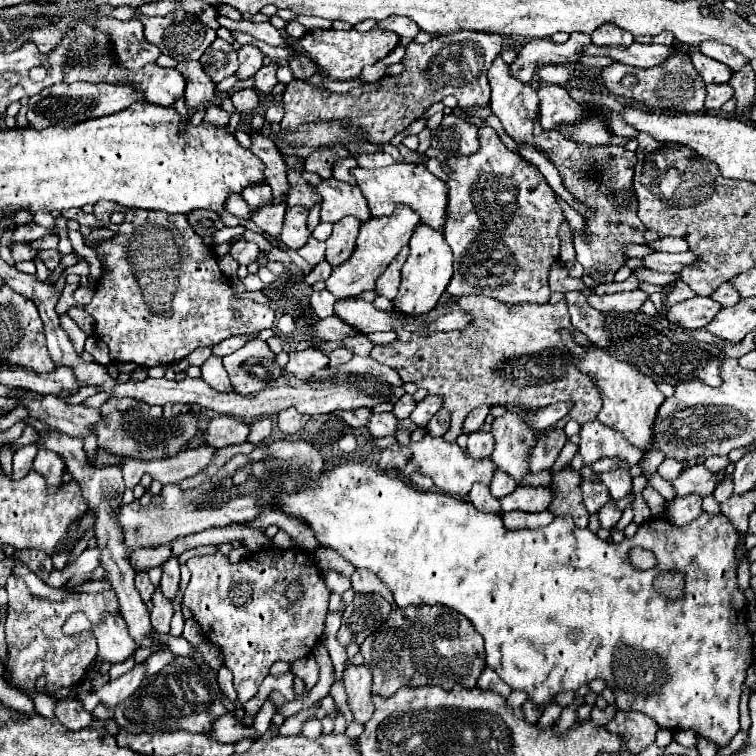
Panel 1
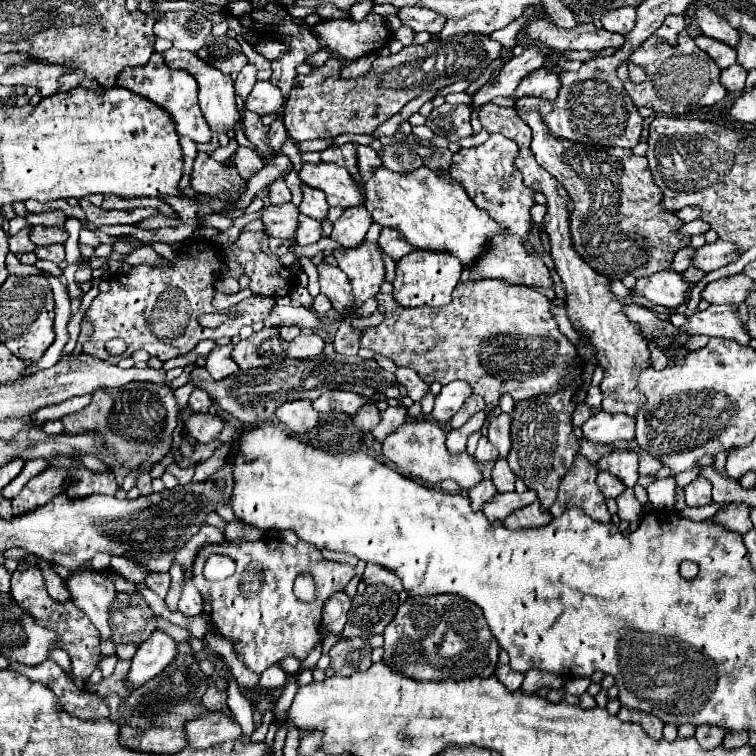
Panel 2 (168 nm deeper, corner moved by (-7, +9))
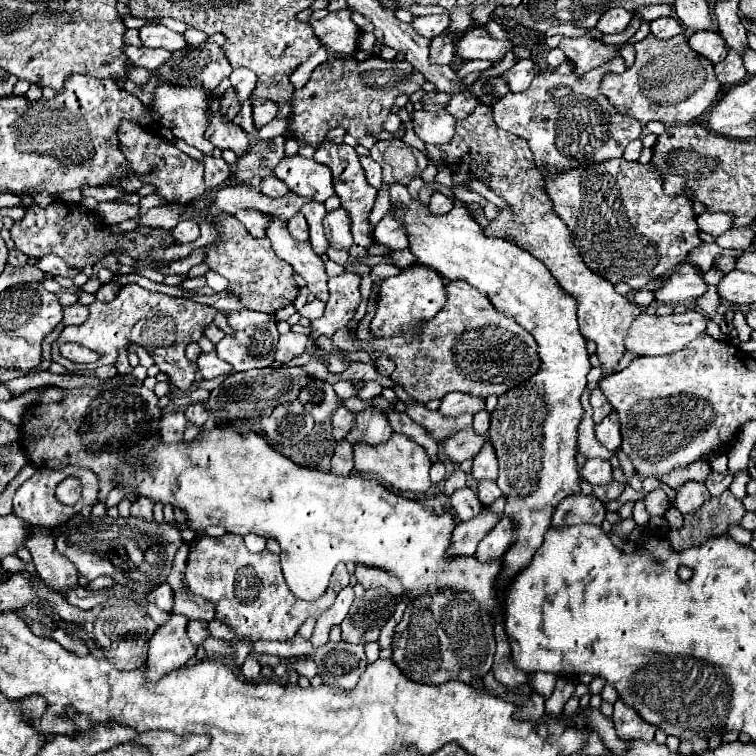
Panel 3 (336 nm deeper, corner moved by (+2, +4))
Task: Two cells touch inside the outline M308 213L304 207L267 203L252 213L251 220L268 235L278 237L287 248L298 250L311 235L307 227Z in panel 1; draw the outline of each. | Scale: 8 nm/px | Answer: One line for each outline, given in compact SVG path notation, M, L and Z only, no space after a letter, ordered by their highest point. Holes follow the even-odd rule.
M279 202L278 204L267 203L267 205L257 208L252 213L251 220L256 223L258 228L267 232L268 235L279 237L286 208L287 204L283 202Z
M287 207L283 216L282 230L278 239L292 250L302 248L311 232L308 231L307 219L309 211L304 207Z

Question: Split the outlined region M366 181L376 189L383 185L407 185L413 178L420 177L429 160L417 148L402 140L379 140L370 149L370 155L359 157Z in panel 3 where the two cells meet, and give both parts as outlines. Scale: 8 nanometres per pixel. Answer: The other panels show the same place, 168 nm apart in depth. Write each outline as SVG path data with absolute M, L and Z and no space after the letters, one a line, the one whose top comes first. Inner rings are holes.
M399 139L379 140L370 149L370 157L382 168L383 185L407 185L429 164L425 154Z
M359 157L360 164L364 170L366 181L376 189L380 189L383 186L382 183L382 168L378 162L372 159L372 157Z

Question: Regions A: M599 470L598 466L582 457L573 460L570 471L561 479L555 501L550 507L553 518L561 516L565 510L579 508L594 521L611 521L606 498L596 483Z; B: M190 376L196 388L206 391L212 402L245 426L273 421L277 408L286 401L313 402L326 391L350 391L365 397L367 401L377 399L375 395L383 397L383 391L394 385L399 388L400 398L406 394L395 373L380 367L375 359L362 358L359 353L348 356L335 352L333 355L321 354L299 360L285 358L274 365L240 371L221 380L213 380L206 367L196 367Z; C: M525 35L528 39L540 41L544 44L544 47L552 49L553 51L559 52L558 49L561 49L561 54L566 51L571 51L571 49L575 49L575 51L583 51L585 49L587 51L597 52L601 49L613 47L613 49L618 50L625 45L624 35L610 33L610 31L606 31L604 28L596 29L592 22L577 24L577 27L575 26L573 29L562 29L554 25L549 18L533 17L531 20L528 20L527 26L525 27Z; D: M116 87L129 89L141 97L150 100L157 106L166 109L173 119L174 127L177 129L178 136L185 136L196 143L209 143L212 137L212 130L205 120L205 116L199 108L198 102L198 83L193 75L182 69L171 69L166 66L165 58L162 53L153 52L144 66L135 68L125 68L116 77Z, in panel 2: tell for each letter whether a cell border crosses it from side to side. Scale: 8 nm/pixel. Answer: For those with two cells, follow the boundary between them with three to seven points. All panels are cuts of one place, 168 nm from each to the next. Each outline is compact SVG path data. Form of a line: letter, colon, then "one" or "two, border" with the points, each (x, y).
A: one
B: one
C: one
D: one

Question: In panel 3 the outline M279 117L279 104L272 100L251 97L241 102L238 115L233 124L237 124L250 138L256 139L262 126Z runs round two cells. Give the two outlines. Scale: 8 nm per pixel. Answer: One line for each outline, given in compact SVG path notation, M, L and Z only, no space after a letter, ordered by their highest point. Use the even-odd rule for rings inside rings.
M251 97L253 119L257 130L279 117L279 104L272 100Z
M251 99L241 102L241 108L238 111L238 115L234 118L233 124L240 126L250 138L257 138L259 130L257 130L254 124Z

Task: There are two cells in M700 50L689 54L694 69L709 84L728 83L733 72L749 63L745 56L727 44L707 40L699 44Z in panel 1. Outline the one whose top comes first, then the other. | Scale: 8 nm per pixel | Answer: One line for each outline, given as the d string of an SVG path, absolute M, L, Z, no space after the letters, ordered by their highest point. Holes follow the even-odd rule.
M707 40L701 42L699 46L699 52L702 52L702 54L710 58L714 58L714 60L718 60L718 62L723 62L733 72L737 72L737 70L742 69L746 63L749 63L745 56L727 44L721 44L715 42L715 40Z
M699 51L692 52L689 56L691 56L694 69L702 76L707 85L728 83L732 77L733 71L723 62L718 62Z

